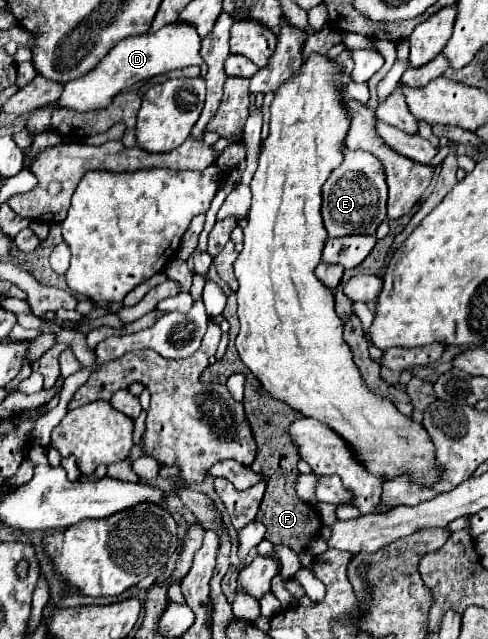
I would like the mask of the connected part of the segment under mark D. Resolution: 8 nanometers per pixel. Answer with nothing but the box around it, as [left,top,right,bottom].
[26,24,208,136]

